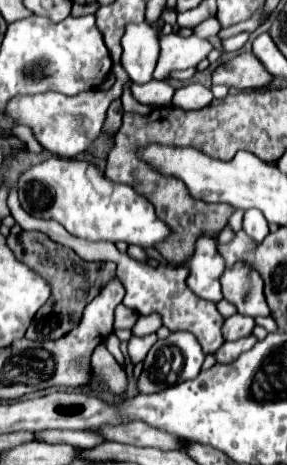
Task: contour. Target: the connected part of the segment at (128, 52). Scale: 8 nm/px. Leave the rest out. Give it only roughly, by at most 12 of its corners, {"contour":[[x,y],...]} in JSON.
{"contour":[[147,22],[129,24],[121,64],[137,84],[151,82],[161,52]]}

